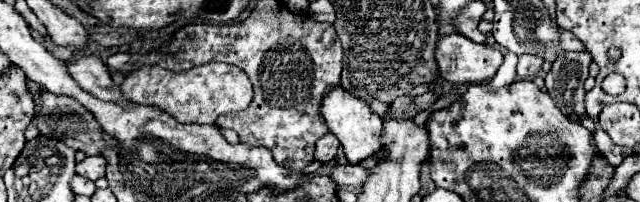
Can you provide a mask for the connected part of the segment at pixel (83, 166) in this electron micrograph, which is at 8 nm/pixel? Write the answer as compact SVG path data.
M87 156L85 160L81 160L77 164L77 174L95 182L97 178L105 176L105 166L107 166L107 162L103 156Z

